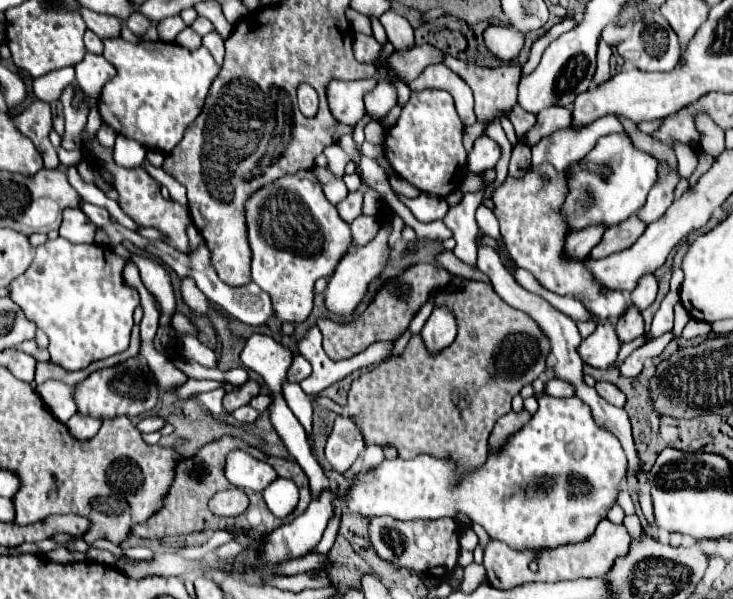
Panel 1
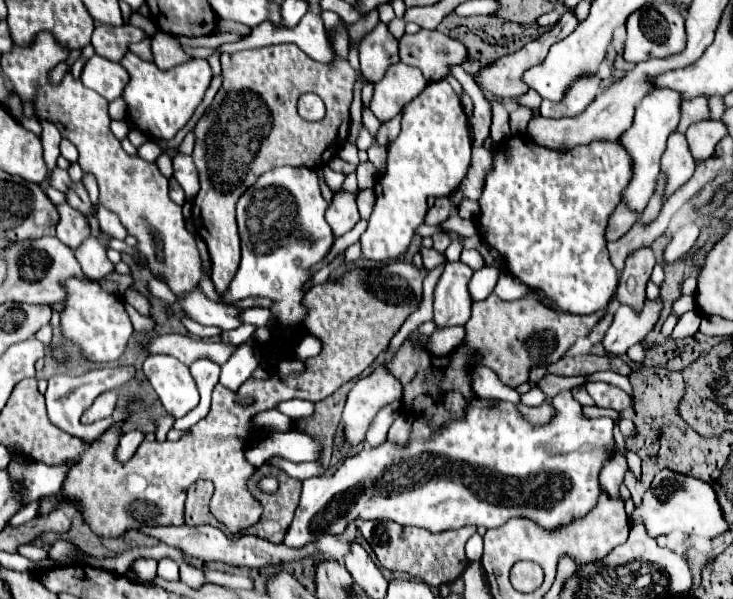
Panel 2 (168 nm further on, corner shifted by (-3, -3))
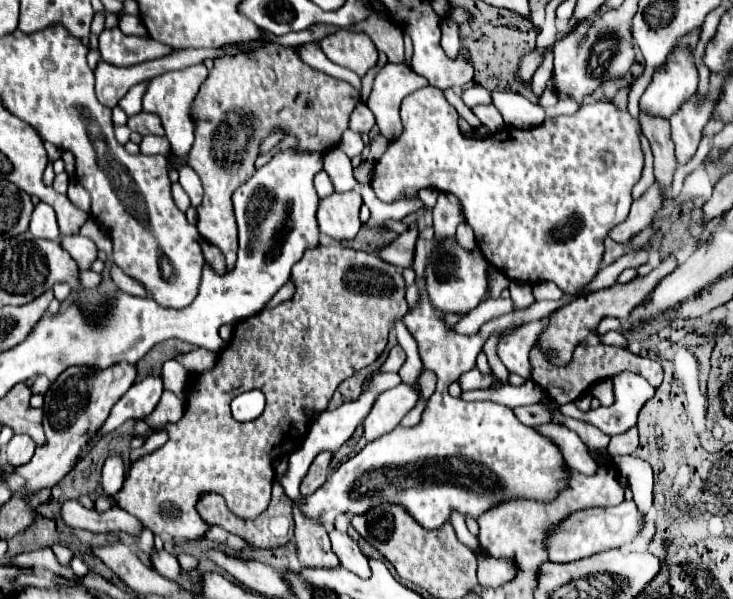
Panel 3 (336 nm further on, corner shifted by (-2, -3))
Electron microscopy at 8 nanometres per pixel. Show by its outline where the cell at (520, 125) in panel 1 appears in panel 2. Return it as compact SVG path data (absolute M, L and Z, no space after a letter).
M529 90L527 94L523 94L521 98L519 98L519 104L521 106L529 106L529 108L533 108L535 110L535 116L539 116L539 104L541 104L541 96L537 94L537 92L533 92L533 90Z

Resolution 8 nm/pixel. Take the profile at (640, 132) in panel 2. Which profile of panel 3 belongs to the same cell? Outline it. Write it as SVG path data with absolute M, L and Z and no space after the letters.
M676 50L668 64L658 70L640 98L640 112L654 118L670 118L682 102L696 94L698 70L688 50Z

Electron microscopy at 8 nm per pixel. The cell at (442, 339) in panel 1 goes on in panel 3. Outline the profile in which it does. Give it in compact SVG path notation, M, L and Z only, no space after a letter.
M456 240L436 244L426 266L426 290L432 306L444 314L468 314L486 294L486 268L488 262L478 250L466 252L456 244Z

